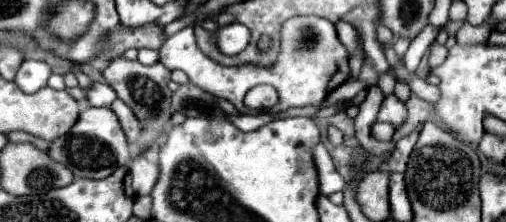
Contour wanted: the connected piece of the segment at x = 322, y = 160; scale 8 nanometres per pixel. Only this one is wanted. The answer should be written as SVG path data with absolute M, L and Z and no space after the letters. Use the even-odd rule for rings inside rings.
M318 145L314 151L314 163L318 167L318 179L320 179L320 193L330 195L334 191L344 191L346 181L338 175L334 169L334 163L326 151L324 145Z

